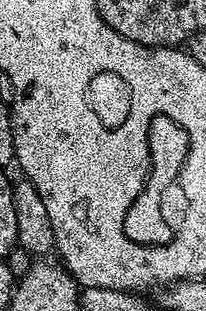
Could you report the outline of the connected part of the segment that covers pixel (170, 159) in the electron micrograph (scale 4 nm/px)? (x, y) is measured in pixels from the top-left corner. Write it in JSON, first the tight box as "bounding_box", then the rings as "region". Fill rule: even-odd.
{"bounding_box":[123,115,188,247],"region":[[[158,115],[153,119],[147,130],[147,145],[151,154],[151,174],[147,176],[147,183],[141,189],[137,201],[129,205],[129,213],[123,218],[123,232],[129,241],[140,243],[145,247],[155,247],[167,243],[171,239],[173,227],[167,224],[163,216],[163,187],[171,183],[171,178],[188,162],[186,157],[188,132],[178,126],[173,119],[166,119]]]}

